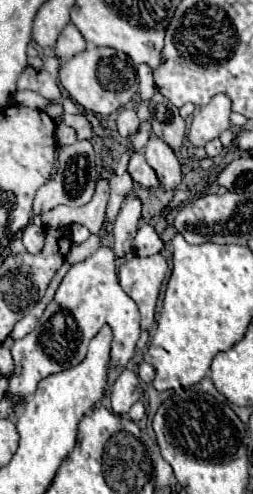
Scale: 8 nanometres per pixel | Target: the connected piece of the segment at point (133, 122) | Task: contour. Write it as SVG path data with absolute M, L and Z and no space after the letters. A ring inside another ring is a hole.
M123 108L119 110L119 116L117 116L117 130L121 136L125 138L131 138L137 134L139 130L139 118L137 118L137 112L133 108Z

